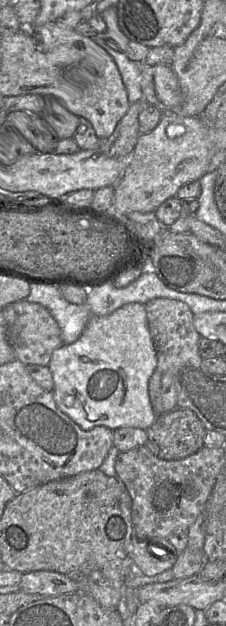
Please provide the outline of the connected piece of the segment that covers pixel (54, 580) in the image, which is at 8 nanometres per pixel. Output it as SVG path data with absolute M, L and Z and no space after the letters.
M45 570L23 573L20 590L46 596L79 592L78 584L69 576Z

